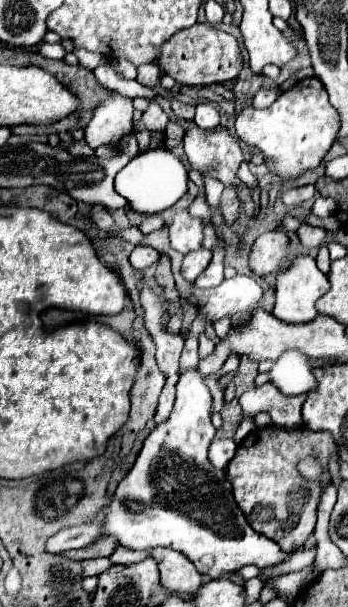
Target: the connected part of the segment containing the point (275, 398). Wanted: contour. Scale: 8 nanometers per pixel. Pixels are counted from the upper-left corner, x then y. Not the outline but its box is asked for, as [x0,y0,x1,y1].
[239,385,307,429]

